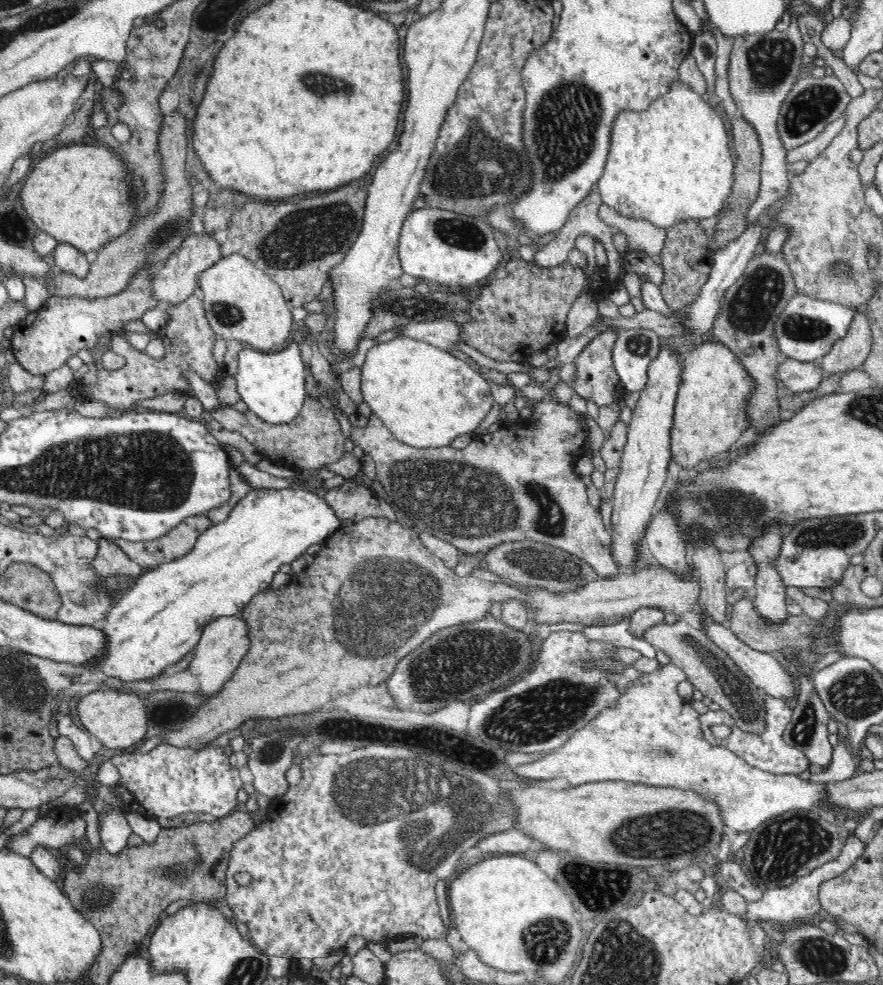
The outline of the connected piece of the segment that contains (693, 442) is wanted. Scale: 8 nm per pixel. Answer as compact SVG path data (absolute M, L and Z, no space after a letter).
M710 340L686 354L672 422L672 460L676 458L684 470L692 470L726 454L750 430L748 412L752 410L752 396L756 394L754 384L756 380L742 366L740 358L720 342Z

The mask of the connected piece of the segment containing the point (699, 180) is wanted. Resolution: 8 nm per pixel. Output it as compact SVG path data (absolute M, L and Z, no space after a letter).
M686 86L668 90L668 94L660 96L644 112L624 110L612 124L612 148L608 150L608 162L596 190L604 204L632 220L646 220L658 228L672 228L688 220L696 220L706 226L710 218L720 214L720 206L728 202L736 182L728 124L730 122L718 108L710 106L704 96L690 92Z

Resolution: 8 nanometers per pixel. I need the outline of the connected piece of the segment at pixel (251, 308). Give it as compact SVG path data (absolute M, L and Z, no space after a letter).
M240 254L220 258L214 268L200 276L200 296L212 330L226 342L238 342L264 354L280 352L294 342L292 326L296 320L282 288Z

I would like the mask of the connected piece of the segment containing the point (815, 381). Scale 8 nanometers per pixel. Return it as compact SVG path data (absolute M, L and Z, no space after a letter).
M784 358L784 360L780 360L776 376L794 394L802 394L802 392L814 392L816 388L820 388L822 374L824 374L822 368L816 364L804 364L804 362Z

